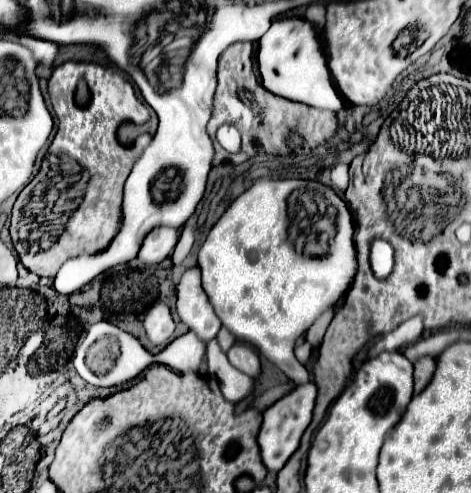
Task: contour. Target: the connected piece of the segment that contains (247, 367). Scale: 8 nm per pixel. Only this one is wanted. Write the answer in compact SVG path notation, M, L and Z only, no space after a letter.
M240 342L234 344L228 350L228 360L232 362L232 366L240 368L250 378L258 378L260 376L260 358L248 344L240 344Z

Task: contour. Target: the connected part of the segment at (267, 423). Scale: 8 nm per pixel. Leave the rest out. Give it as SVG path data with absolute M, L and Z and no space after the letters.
M308 382L304 386L296 386L290 394L286 394L284 398L280 398L278 402L274 402L270 408L264 410L264 422L258 434L258 446L262 452L262 462L266 464L268 470L282 470L282 466L288 462L288 458L296 452L298 444L300 444L300 436L304 434L304 430L308 428L310 420L312 420L312 408L314 408L314 400L316 400L316 386L314 382Z

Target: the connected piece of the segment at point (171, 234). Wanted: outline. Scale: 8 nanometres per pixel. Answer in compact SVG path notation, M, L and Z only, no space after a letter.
M154 228L146 238L138 252L138 260L144 264L160 264L168 258L178 242L178 230L174 228Z

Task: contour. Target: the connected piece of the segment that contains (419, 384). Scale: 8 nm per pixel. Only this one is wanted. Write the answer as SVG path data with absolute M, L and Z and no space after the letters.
M430 356L420 358L414 364L414 394L420 394L428 386L428 382L432 380L434 370L436 370L436 362Z

